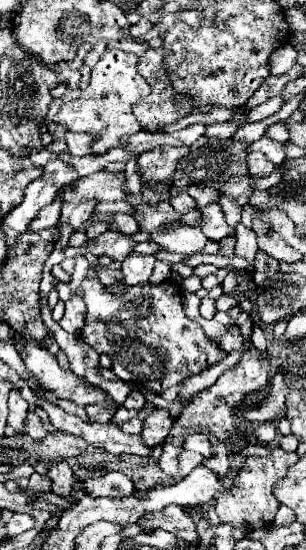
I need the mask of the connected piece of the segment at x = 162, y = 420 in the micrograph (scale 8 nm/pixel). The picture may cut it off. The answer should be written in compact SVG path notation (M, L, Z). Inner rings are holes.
M155 409L151 415L145 417L143 421L143 429L141 429L141 439L147 447L155 447L161 445L163 439L167 437L169 429L171 429L173 419L169 417L169 413L165 409Z

